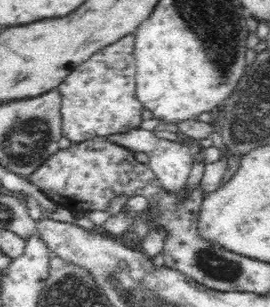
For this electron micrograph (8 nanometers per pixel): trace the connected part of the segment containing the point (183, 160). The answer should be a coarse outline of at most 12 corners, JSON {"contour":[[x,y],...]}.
{"contour":[[134,129],[104,140],[145,153],[163,190],[186,187],[193,153],[186,144]]}

